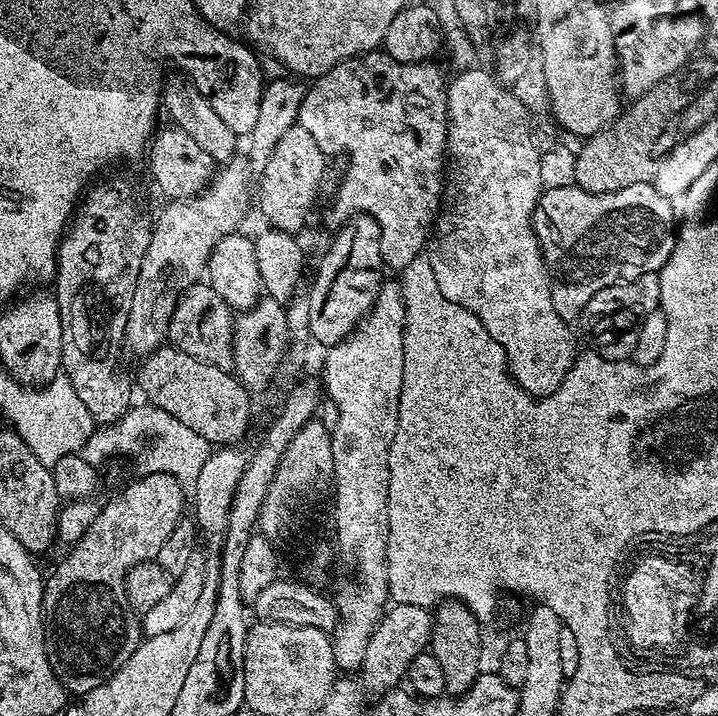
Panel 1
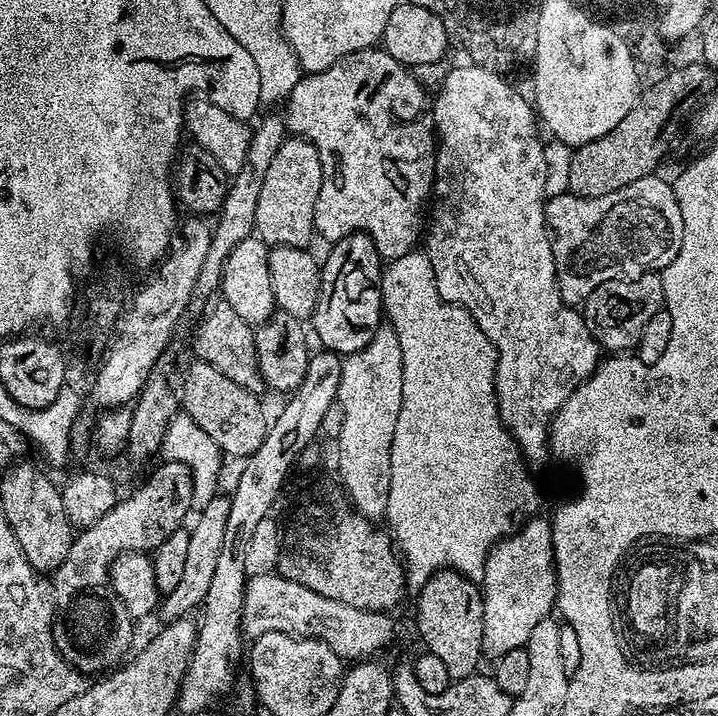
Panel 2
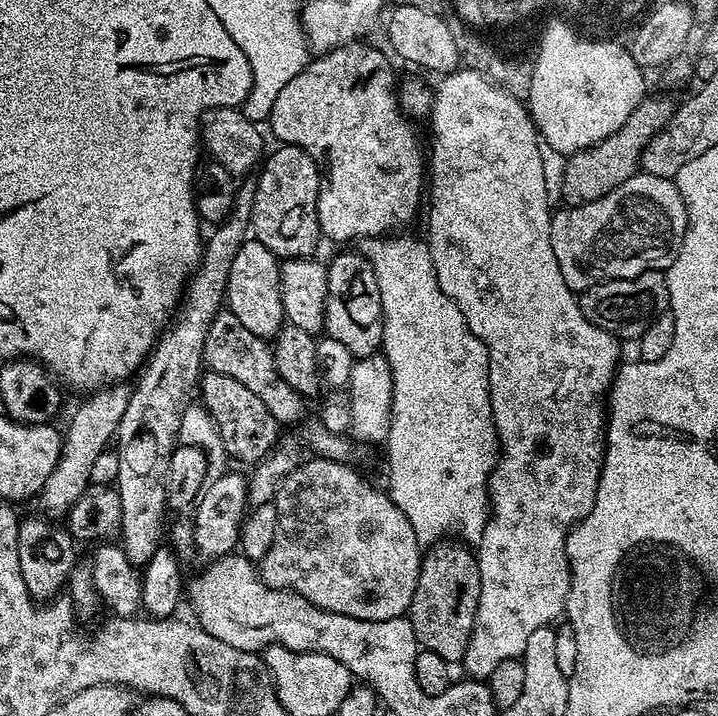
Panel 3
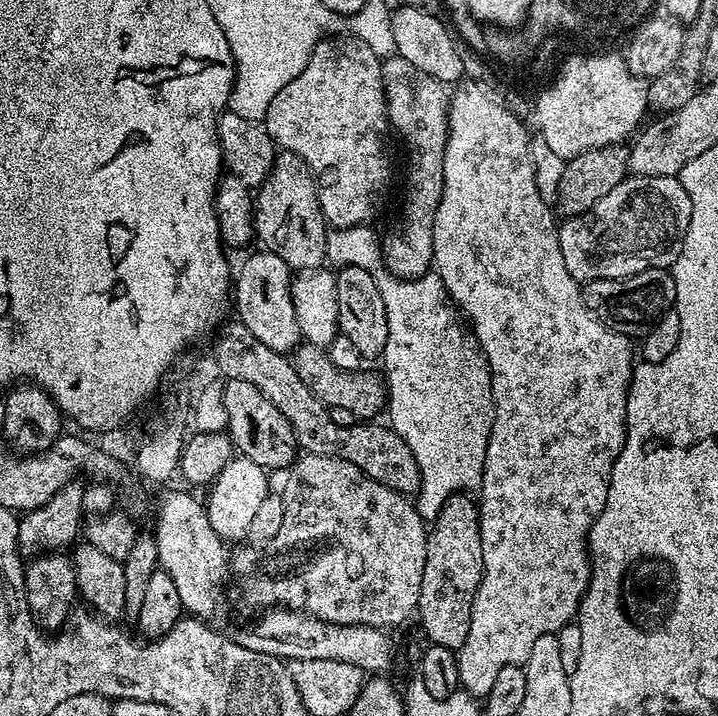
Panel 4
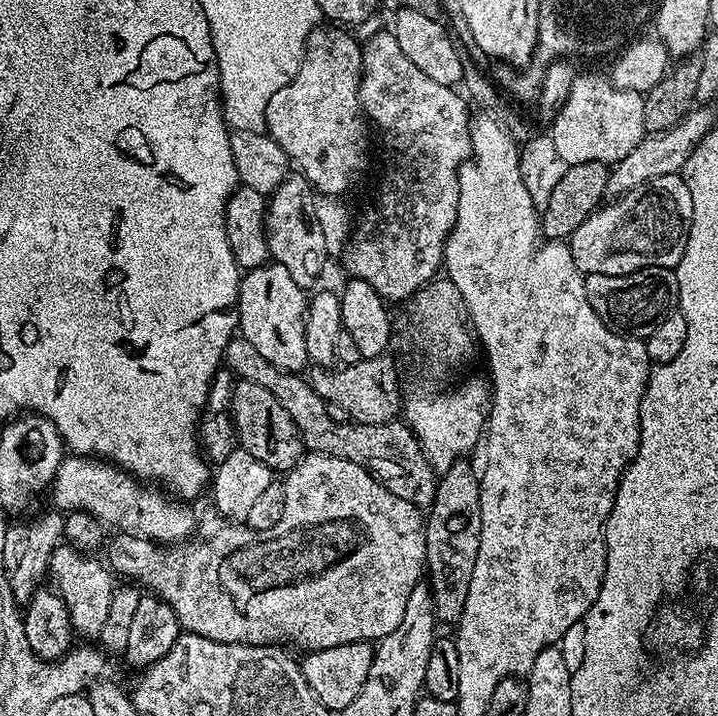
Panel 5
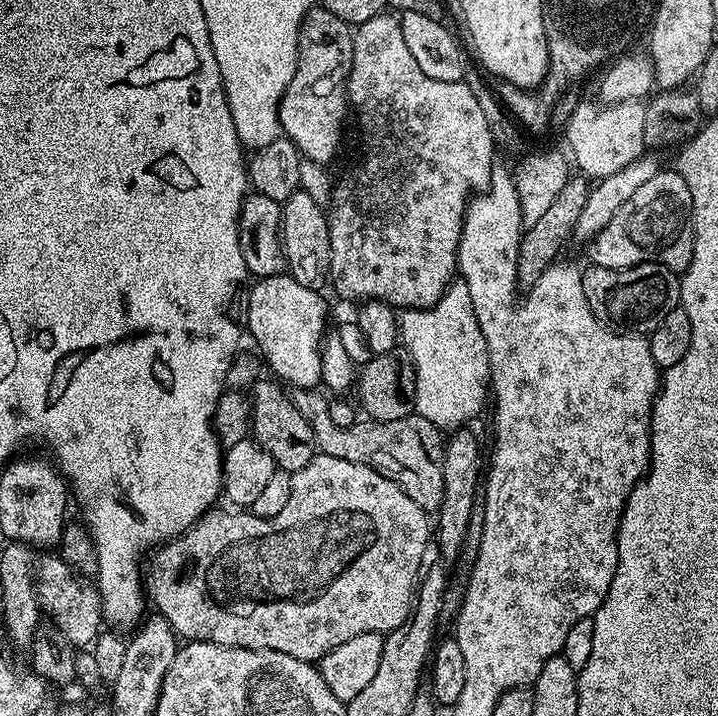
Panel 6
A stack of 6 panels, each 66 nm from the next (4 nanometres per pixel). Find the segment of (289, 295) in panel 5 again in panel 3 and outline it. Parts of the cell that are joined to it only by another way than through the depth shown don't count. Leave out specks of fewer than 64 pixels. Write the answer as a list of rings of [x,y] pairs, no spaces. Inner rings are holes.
[[[254,238],[245,239],[238,254],[234,254],[234,262],[230,262],[226,308],[242,322],[242,326],[246,326],[246,330],[250,330],[250,334],[272,338],[285,327],[280,265],[276,255]]]

